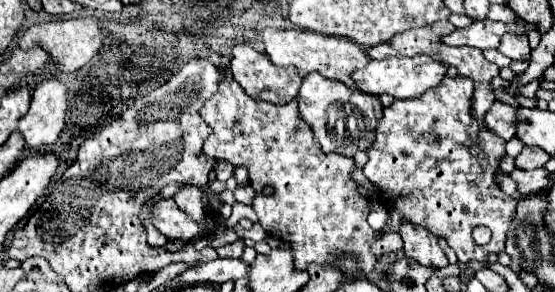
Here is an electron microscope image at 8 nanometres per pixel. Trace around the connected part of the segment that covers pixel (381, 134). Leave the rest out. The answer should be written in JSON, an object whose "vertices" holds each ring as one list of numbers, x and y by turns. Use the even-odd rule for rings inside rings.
{"vertices":[[465,76,443,78,441,86,423,94,415,100,395,100,389,108,383,110,383,118,377,124,377,136,371,148,367,150,367,164,363,174,377,186,383,188,383,198,389,204,389,222,385,230,399,230,401,220,409,220,429,228,435,236,443,236,449,246,455,250,459,262,479,260,487,262,489,252,501,252,505,246,505,236,509,224,515,218,517,196,507,196,495,182,495,172,499,170,499,160,505,154,505,142,493,138,485,130,483,122,477,122,471,116,473,104,473,80],[485,224,491,228,493,238,487,246,477,246,471,238,475,226]]}

